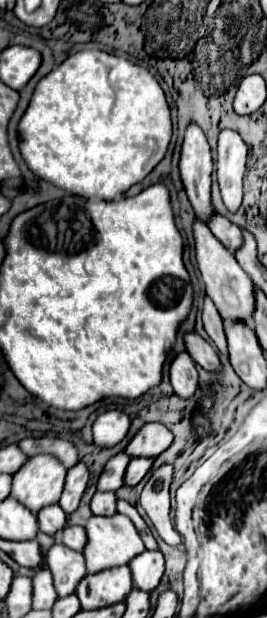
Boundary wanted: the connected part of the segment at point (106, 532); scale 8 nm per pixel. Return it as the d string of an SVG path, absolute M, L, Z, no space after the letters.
M117 513L113 517L91 517L85 525L87 535L89 535L89 543L83 551L85 559L87 559L87 571L89 573L99 573L103 569L111 569L111 567L119 567L119 565L129 565L133 557L137 557L139 553L145 551L145 545L135 529L135 525L131 523L129 517Z

